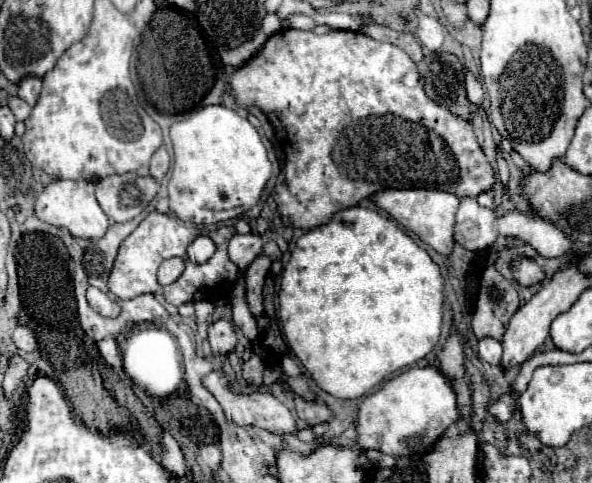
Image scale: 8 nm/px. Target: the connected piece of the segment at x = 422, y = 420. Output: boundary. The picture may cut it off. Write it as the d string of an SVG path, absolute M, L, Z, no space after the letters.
M413 366L361 402L357 442L363 450L379 450L389 456L423 454L431 452L443 432L457 420L459 408L451 380L437 366Z

